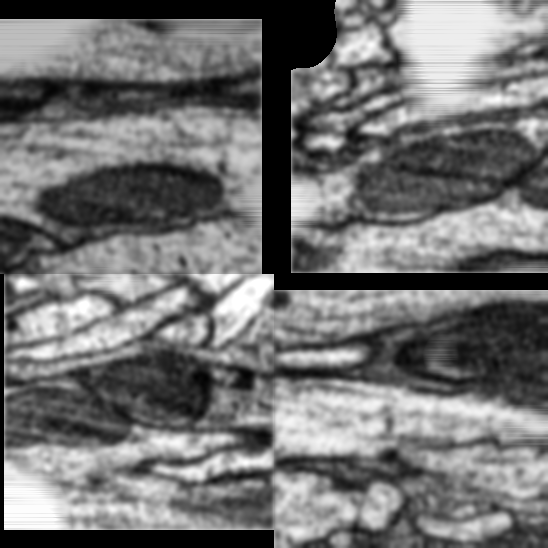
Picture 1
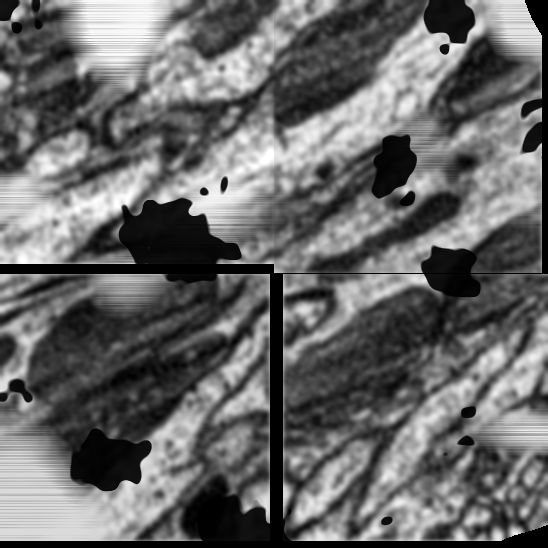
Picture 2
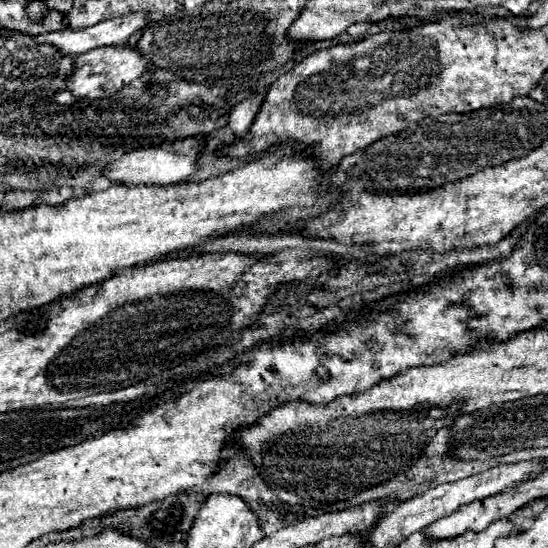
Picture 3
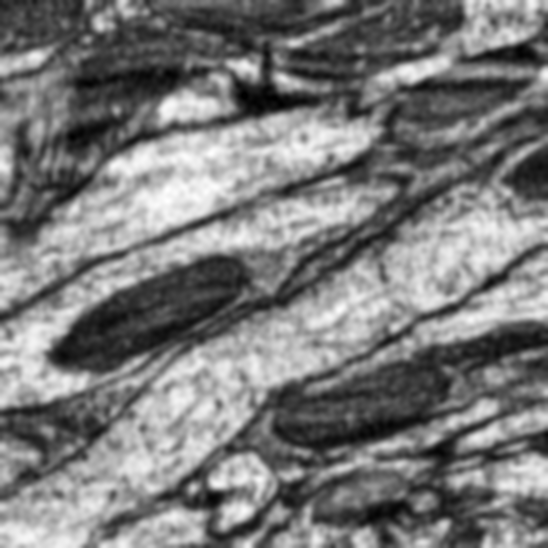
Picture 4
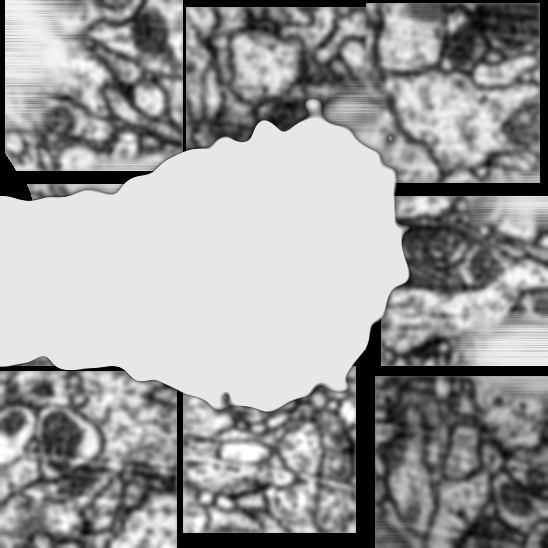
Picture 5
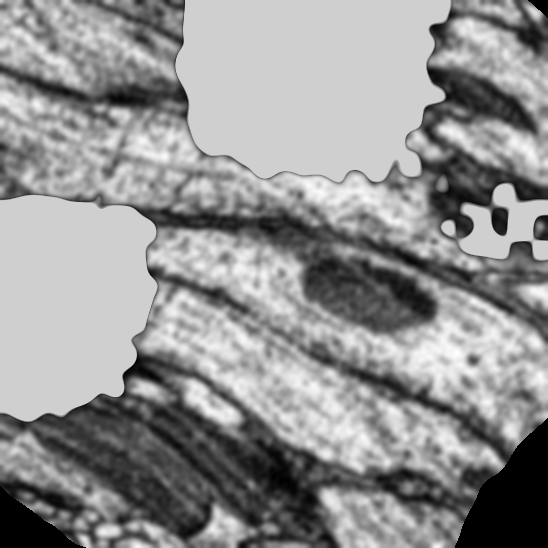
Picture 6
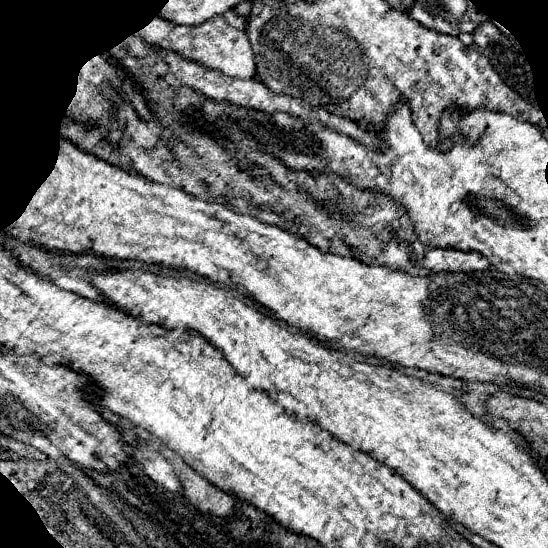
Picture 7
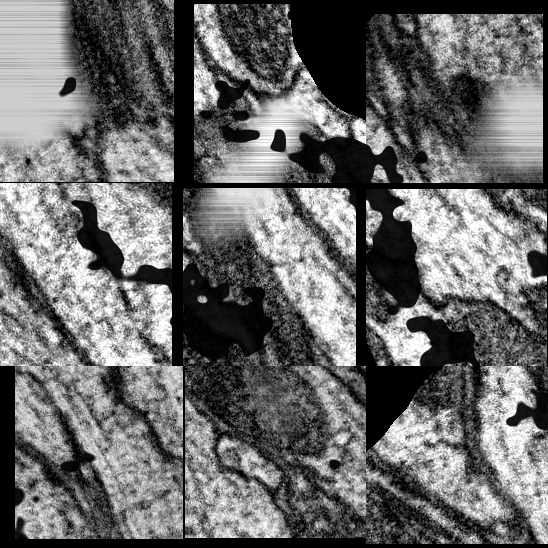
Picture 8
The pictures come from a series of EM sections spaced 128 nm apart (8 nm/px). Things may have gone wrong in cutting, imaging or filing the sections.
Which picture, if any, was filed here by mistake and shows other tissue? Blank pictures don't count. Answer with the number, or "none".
5

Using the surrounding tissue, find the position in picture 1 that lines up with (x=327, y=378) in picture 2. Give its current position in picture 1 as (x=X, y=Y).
(x=72, y=421)

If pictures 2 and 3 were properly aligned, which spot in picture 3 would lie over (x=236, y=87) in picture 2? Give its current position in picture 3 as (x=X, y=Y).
(x=320, y=153)

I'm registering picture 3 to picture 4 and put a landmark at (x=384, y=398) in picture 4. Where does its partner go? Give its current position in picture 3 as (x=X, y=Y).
(x=370, y=445)

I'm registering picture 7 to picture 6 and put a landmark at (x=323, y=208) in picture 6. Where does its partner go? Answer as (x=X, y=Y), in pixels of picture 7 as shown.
(x=361, y=327)

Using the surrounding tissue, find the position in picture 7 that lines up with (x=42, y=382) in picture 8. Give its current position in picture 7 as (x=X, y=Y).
(x=122, y=322)

